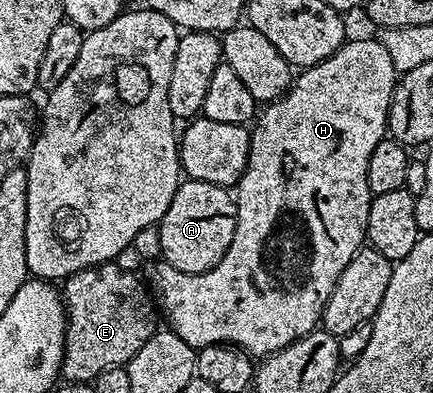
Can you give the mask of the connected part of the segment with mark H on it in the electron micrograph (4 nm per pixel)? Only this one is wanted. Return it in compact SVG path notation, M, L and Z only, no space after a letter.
M378 38L353 39L344 42L343 46L337 49L337 53L333 53L325 61L312 67L302 68L292 78L290 87L278 99L266 104L258 112L257 118L250 128L251 148L247 158L247 167L237 184L235 232L233 241L229 241L229 249L225 249L225 257L221 257L221 261L217 261L217 265L213 269L200 275L182 275L166 261L156 262L152 266L156 267L151 271L149 287L162 314L163 311L167 314L166 326L190 347L198 349L208 347L211 343L232 343L234 347L240 347L252 357L266 357L285 349L293 341L305 337L310 331L316 330L320 326L325 305L329 301L345 265L349 265L349 261L353 261L359 248L364 246L367 237L367 222L369 221L369 205L373 198L367 180L369 153L373 153L373 149L388 134L387 114L396 87L397 72L385 45L381 45Z

